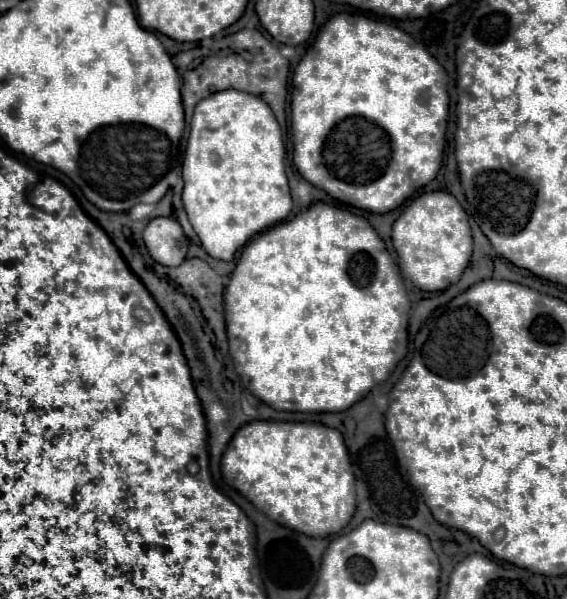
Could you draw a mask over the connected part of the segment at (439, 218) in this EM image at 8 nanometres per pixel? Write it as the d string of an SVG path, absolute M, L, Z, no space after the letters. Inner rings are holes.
M431 191L413 199L393 223L391 237L401 273L423 291L445 291L449 285L457 283L467 269L473 251L467 213L459 201L445 191Z

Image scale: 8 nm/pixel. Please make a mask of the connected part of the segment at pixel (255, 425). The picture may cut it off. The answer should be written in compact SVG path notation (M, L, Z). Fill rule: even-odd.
M251 421L247 425L243 425L231 439L229 447L225 449L223 453L223 461L221 461L221 473L223 473L223 479L227 485L231 485L231 479L233 479L233 487L245 495L257 509L261 509L267 517L271 517L273 521L289 527L289 529L295 529L303 535L309 535L309 537L329 537L329 535L335 535L339 533L347 523L349 519L353 517L355 513L355 477L353 477L353 471L351 471L350 454L343 443L343 435L337 431L337 429L331 429L327 425L321 423L312 422L285 422L285 421Z

